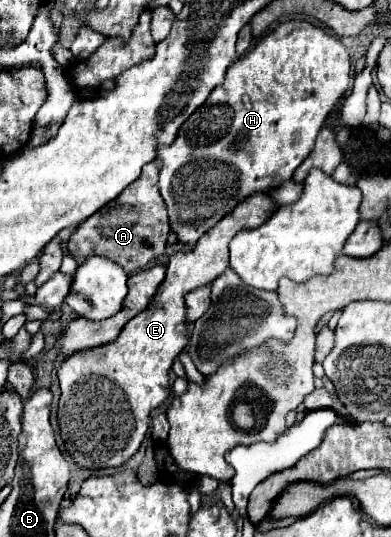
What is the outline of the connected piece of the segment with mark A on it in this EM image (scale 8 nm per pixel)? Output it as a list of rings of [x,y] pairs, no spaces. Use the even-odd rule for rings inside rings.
[[[148,162],[136,182],[116,198],[116,202],[110,202],[104,206],[104,210],[98,210],[84,222],[84,226],[78,226],[76,232],[68,240],[68,254],[74,258],[90,258],[94,254],[106,256],[112,262],[120,264],[126,274],[134,274],[142,270],[152,258],[164,254],[166,248],[166,236],[170,232],[170,222],[166,214],[166,204],[158,192],[158,170],[160,162]]]

